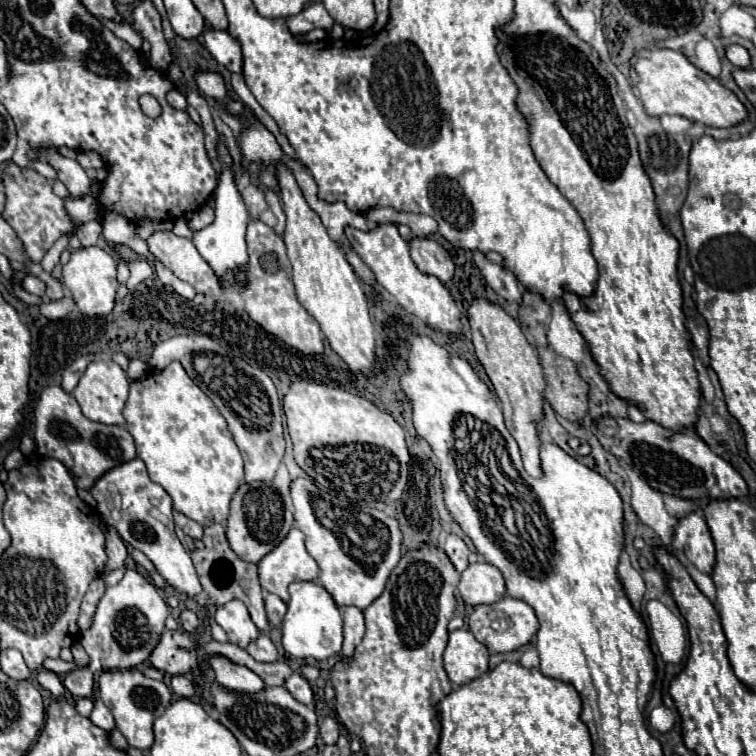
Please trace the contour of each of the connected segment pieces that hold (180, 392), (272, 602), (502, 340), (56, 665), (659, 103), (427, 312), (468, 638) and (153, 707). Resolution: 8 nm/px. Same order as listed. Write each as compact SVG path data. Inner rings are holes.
M171 361L161 371L149 371L145 379L131 381L129 399L125 405L127 431L137 445L137 457L147 465L151 481L159 483L173 499L173 509L199 525L225 521L229 515L229 503L243 479L243 459L233 443L233 435L225 423L225 417L215 403L189 379L179 361Z
M267 593L267 595L265 595L265 609L267 609L267 619L269 619L269 623L275 625L275 627L281 627L283 617L285 617L285 611L287 611L287 605L285 605L277 595Z
M475 299L469 307L469 323L473 333L473 345L477 359L485 367L489 381L501 401L505 427L519 445L523 467L531 477L543 477L541 469L541 439L539 425L543 421L543 403L545 403L545 379L539 365L537 351L525 339L519 323L507 315L501 307L491 305L489 301Z
M45 659L45 663L43 663L43 669L49 669L49 671L53 671L53 673L69 673L69 671L73 671L73 669L79 669L79 665L75 663L75 661L63 661L63 659Z
M659 49L649 53L651 57L639 57L635 63L639 75L641 101L649 115L681 115L689 121L699 121L707 127L733 127L749 117L747 107L737 99L737 95L723 87L719 79L697 69L681 51Z
M379 223L371 227L369 231L359 231L355 227L345 227L345 237L349 239L355 253L361 257L361 261L373 271L375 281L395 297L395 301L407 309L409 313L417 315L427 325L443 331L443 333L459 333L459 309L455 301L451 299L449 291L443 287L443 283L435 275L427 275L417 269L413 259L409 257L409 247L403 241L403 237L397 231L397 225L393 223Z
M469 629L449 633L449 645L443 655L445 671L455 685L469 683L489 669L489 651Z
M117 669L117 671L103 671L99 677L99 697L111 709L117 729L125 735L131 747L141 751L153 745L153 721L165 713L171 705L171 691L163 681L151 679L139 669Z

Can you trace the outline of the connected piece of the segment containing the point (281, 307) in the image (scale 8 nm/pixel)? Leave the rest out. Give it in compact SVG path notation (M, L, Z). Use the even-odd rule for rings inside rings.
M255 221L247 227L247 245L249 245L249 283L241 289L245 299L245 311L249 317L259 323L267 333L285 341L289 347L305 355L321 355L325 351L323 335L319 323L301 307L295 295L295 285L291 277L291 265L285 253L283 239L265 223Z

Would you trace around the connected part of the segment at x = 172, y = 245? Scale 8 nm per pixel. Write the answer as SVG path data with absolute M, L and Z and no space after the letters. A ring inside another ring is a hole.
M155 231L145 239L149 251L159 259L167 269L171 269L181 281L191 283L199 293L221 295L221 287L209 263L197 253L191 239L177 237L171 231Z

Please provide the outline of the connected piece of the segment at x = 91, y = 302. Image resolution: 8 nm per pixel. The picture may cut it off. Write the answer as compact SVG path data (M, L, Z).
M99 245L81 247L71 253L69 263L63 267L63 285L71 291L77 309L83 315L109 315L115 305L115 291L117 291L117 263L113 255Z

